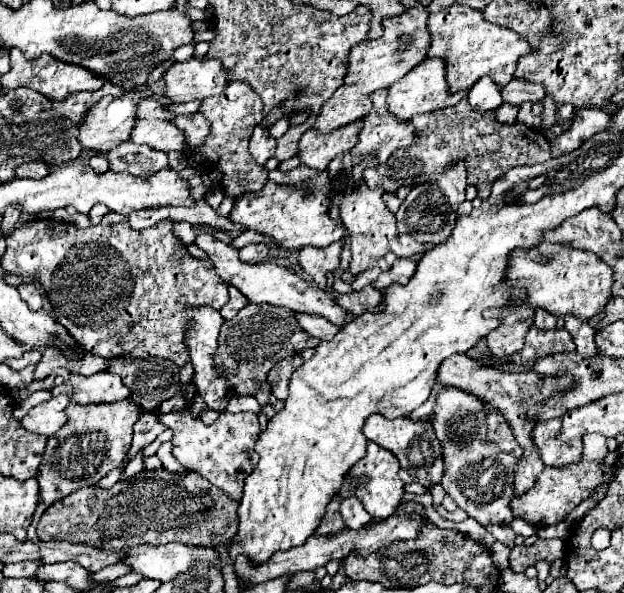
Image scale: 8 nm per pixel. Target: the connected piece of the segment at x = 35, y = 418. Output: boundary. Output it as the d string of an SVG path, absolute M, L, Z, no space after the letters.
M59 394L27 412L27 416L21 420L21 426L29 432L53 436L65 422L67 414L65 408L69 404L69 398L65 394Z

